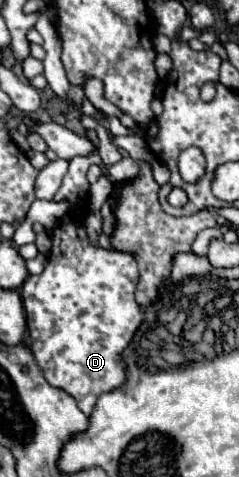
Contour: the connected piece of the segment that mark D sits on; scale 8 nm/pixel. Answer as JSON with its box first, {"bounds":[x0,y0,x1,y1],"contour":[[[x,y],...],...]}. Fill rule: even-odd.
{"bounds":[20,209,142,401],"contour":[[[72,209],[66,213],[60,225],[52,229],[52,249],[44,271],[40,275],[30,275],[20,291],[26,309],[30,347],[38,367],[52,387],[64,389],[76,401],[88,393],[100,395],[124,385],[126,379],[124,365],[120,365],[120,355],[142,323],[140,305],[134,301],[134,289],[138,283],[138,267],[134,257],[130,253],[92,247],[84,233],[84,215],[86,209]]]}

